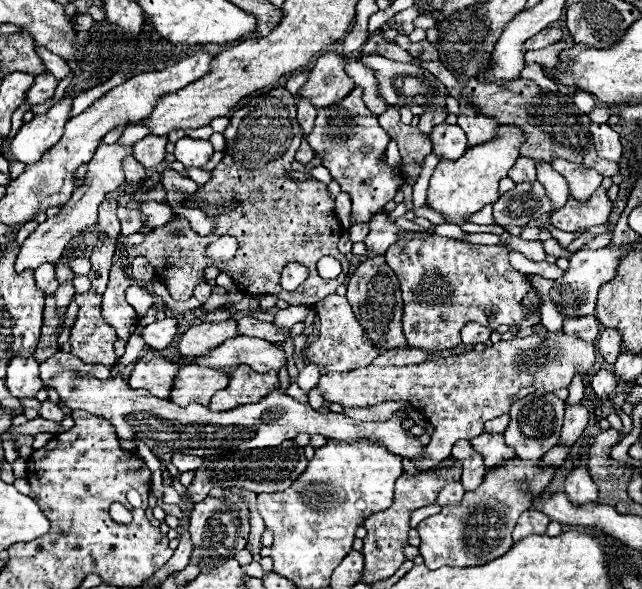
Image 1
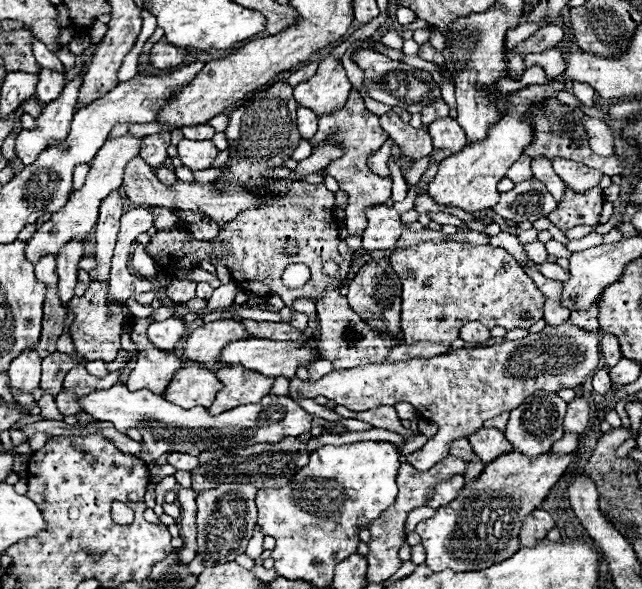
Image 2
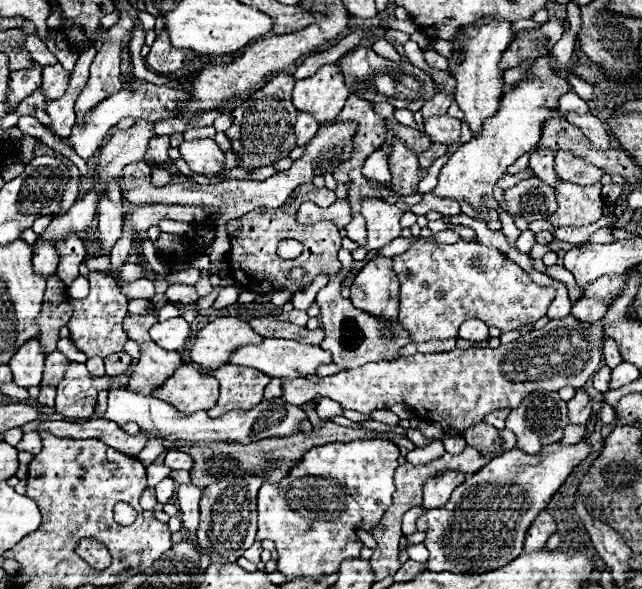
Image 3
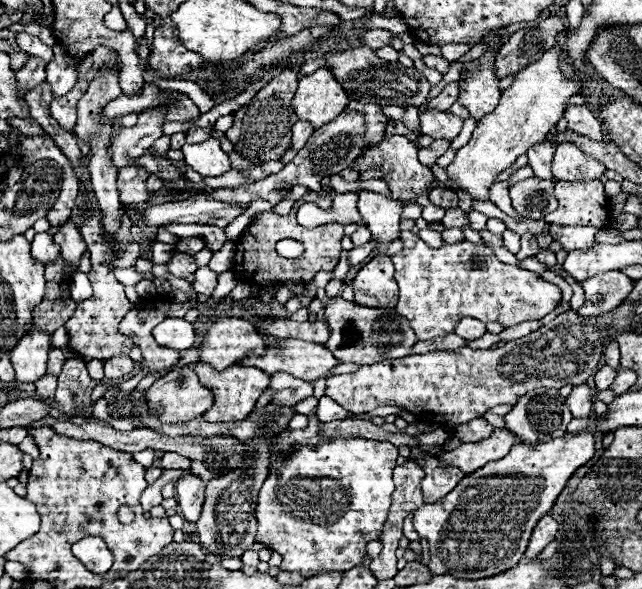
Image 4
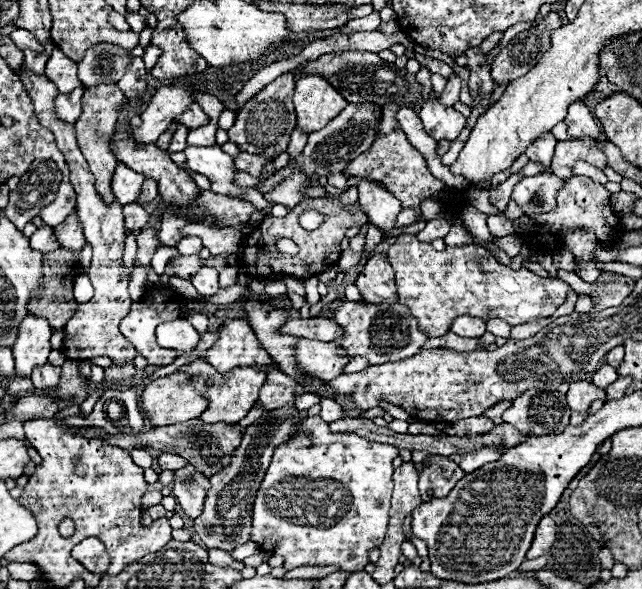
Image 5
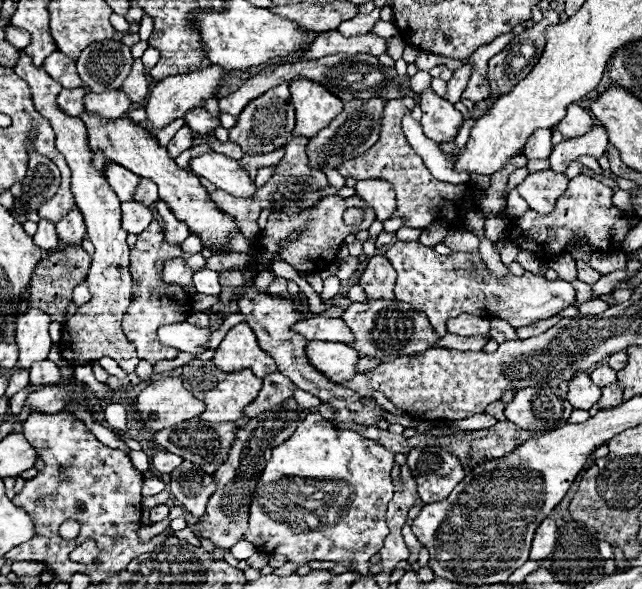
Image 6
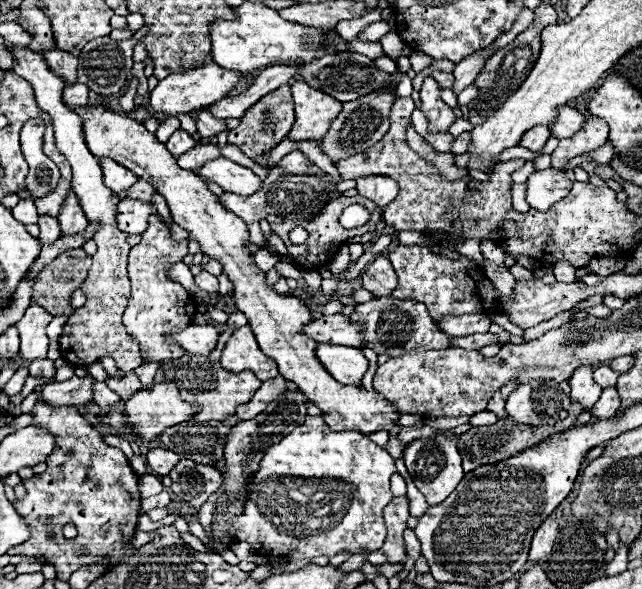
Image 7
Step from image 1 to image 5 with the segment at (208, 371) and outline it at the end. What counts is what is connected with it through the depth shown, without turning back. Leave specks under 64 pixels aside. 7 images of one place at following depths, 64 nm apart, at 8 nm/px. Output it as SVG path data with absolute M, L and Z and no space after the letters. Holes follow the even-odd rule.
M178 372L178 374L170 374L170 376L164 376L164 378L152 380L142 390L140 406L144 410L144 418L148 418L152 426L170 426L170 424L178 424L178 422L184 422L184 420L198 418L200 412L204 412L208 408L208 400L204 400L204 396L200 396L190 386L188 374Z

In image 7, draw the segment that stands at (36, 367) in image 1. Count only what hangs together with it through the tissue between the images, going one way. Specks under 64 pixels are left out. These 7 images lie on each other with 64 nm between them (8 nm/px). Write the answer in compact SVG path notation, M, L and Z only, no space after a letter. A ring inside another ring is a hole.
M30 304L24 318L16 324L20 330L20 358L28 364L36 358L46 358L48 336L46 326L52 322L52 314L38 304Z

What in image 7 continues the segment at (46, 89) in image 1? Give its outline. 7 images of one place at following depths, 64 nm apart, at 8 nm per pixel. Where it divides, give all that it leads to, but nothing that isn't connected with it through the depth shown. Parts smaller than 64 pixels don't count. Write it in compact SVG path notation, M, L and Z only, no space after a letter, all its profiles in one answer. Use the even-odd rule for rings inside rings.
M52 48L50 52L44 52L44 58L48 60L48 66L52 72L66 78L70 84L76 80L76 66L78 66L76 56L72 56L70 52L64 52L60 48Z

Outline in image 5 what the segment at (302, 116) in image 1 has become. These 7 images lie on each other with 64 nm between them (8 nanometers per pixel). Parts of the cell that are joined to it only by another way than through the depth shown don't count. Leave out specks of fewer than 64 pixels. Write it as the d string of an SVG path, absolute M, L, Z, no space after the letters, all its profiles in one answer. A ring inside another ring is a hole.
M294 130L292 132L292 136L290 136L290 144L288 144L288 156L292 158L290 162L294 162L298 156L300 156L300 152L304 150L304 146L306 146L306 138L308 138L308 134L304 134L302 130Z

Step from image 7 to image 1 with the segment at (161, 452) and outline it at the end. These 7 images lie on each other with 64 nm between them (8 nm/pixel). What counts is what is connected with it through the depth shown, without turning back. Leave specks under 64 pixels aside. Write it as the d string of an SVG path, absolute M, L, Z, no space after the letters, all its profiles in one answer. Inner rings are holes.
M172 454L170 460L180 472L188 472L188 470L198 470L202 464L202 458L198 456L188 456L188 454Z

